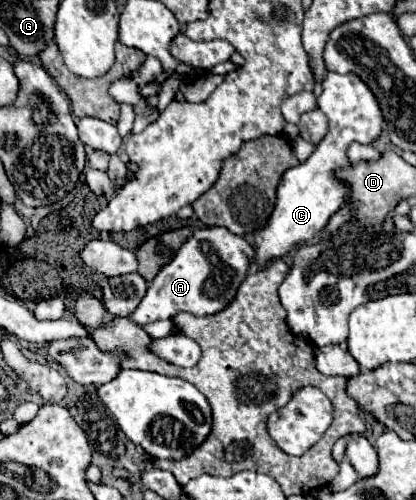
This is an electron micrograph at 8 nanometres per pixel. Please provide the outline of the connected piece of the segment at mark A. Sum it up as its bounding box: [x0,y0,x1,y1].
[129,227,251,325]

